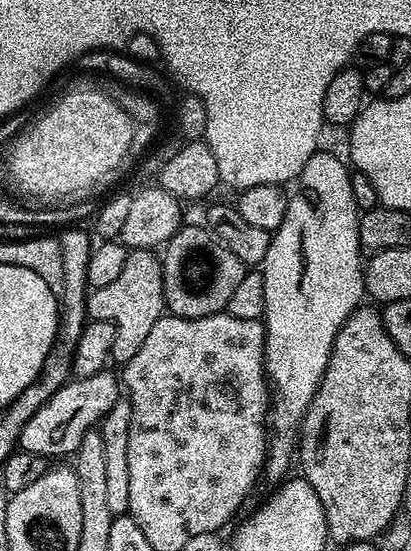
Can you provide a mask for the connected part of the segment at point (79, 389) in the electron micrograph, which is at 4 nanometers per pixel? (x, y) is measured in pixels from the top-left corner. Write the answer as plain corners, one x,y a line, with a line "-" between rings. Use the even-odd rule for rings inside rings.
104,370
93,374
89,378
70,379
29,422
25,422
25,430
21,430
19,448
25,452
32,452
44,458
51,456
70,457
81,446
81,438
92,431
102,421
104,416
113,410
115,403
121,398
121,380
111,370

